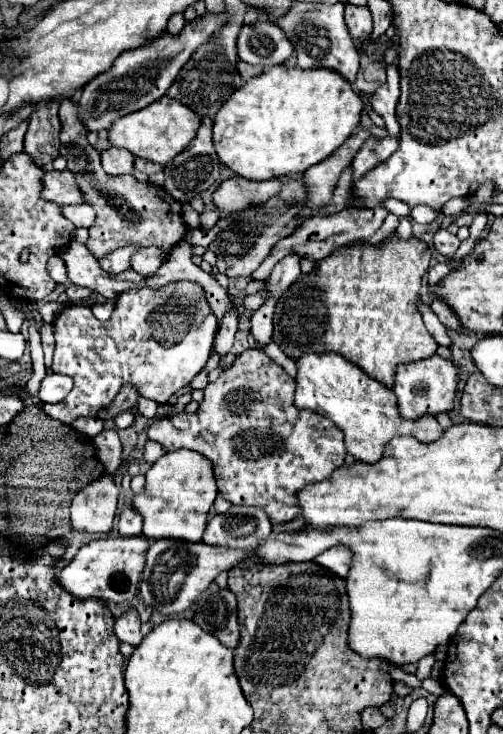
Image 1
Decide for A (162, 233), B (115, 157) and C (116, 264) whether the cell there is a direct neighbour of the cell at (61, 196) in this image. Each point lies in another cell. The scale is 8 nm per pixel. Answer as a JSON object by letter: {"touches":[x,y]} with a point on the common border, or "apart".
{"A":{"touches":[77,183]},"B":"apart","C":"apart"}

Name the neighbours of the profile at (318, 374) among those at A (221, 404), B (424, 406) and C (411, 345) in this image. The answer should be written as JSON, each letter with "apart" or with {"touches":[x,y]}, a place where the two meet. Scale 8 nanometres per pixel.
{"A":{"touches":[320,413]},"B":{"touches":[403,416]},"C":{"touches":[349,361]}}

